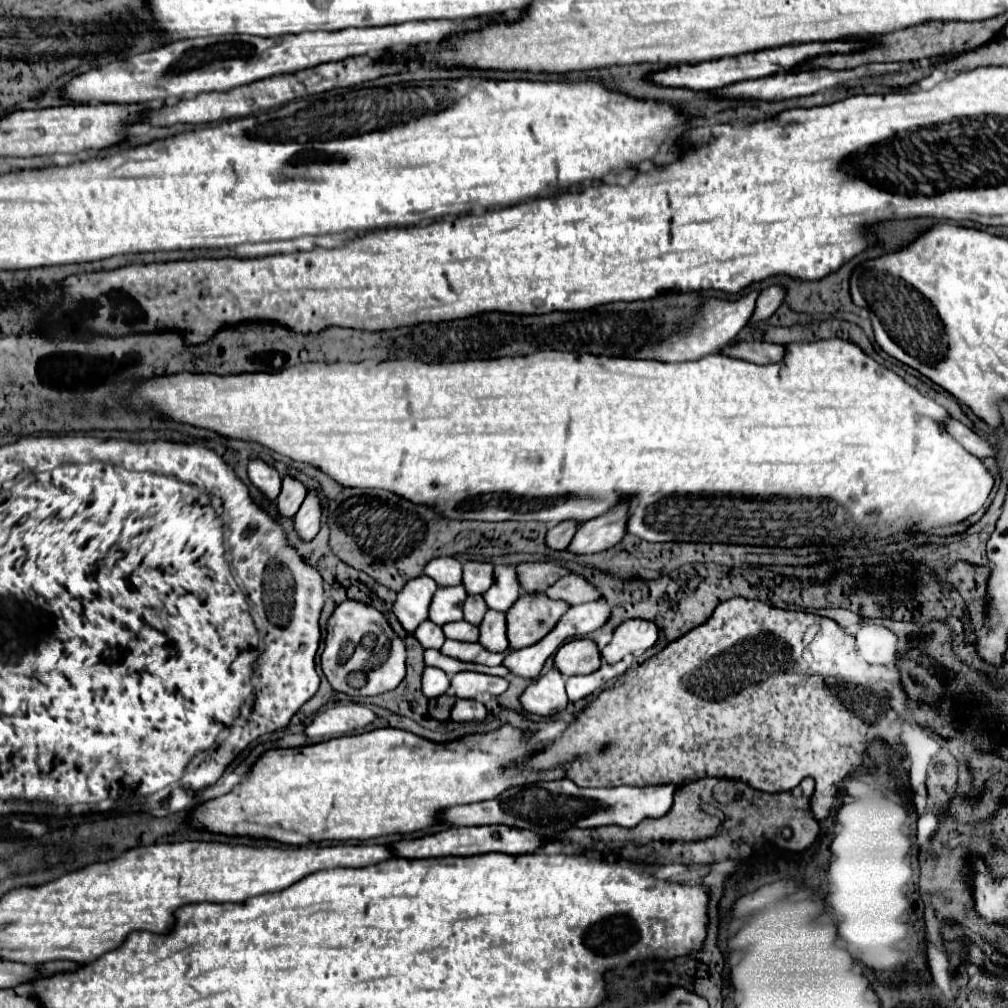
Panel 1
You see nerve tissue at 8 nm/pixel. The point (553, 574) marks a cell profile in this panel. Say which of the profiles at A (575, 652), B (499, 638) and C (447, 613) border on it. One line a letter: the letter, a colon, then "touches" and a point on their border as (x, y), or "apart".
A: apart
B: apart
C: apart

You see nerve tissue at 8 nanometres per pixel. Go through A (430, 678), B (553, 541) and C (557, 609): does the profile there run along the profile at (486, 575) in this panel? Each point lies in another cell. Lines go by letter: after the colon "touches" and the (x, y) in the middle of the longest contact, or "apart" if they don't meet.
A: apart
B: apart
C: apart

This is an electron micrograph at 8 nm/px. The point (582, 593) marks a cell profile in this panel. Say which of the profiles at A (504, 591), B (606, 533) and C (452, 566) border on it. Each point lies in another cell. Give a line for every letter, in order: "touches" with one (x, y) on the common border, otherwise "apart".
A: apart
B: apart
C: apart

